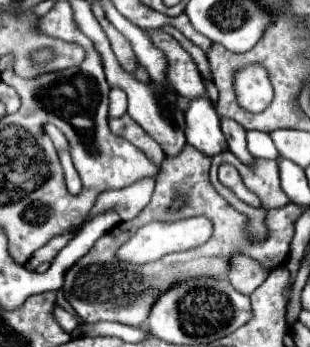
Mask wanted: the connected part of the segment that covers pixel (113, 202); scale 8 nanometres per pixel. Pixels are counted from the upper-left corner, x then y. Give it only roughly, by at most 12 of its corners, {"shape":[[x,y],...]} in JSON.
{"shape":[[155,180],[102,191],[86,222],[108,209],[122,221],[150,203]]}

